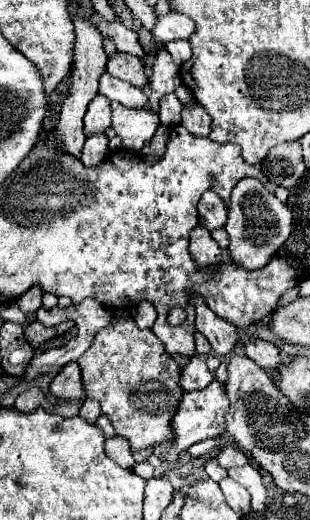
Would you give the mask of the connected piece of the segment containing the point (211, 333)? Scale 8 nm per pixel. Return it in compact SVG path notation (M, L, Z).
M190 295L190 303L196 309L196 329L204 337L208 337L214 353L218 353L218 355L230 353L234 343L238 341L234 325L216 317L200 295Z

